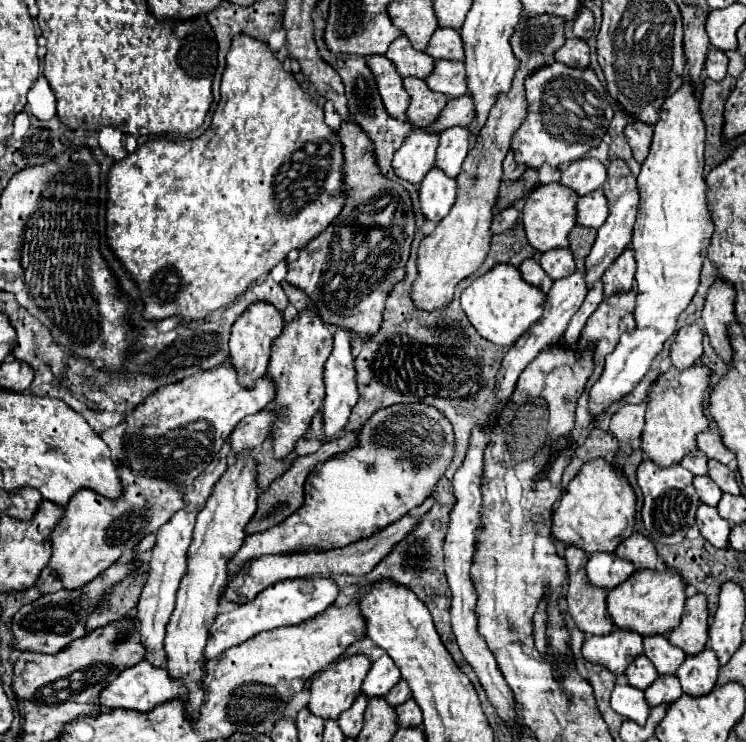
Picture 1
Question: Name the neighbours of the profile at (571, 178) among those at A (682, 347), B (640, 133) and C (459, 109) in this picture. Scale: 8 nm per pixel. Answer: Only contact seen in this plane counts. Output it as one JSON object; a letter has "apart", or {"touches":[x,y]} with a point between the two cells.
{"A":"apart","B":"apart","C":"apart"}

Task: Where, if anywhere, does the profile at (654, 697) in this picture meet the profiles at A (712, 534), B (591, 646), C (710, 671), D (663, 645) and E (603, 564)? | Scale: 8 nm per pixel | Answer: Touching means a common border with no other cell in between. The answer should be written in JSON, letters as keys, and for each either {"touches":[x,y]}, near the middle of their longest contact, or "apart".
{"A":"apart","B":"apart","C":{"touches":[679,682]},"D":{"touches":[666,674]},"E":"apart"}

